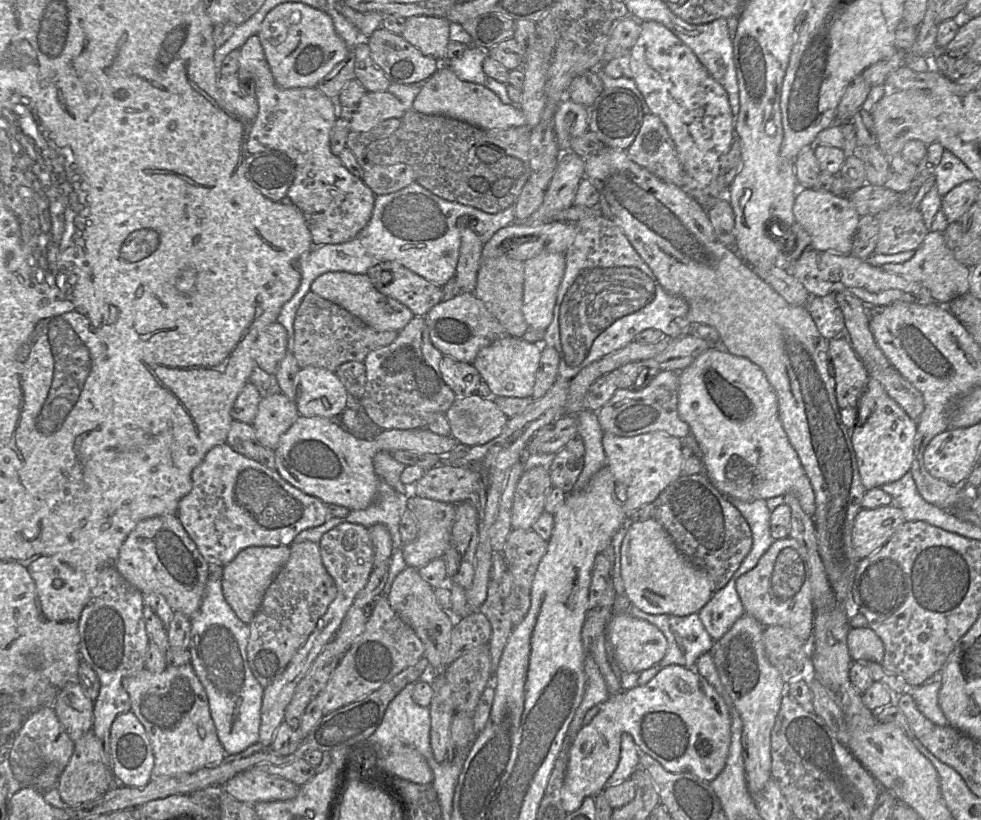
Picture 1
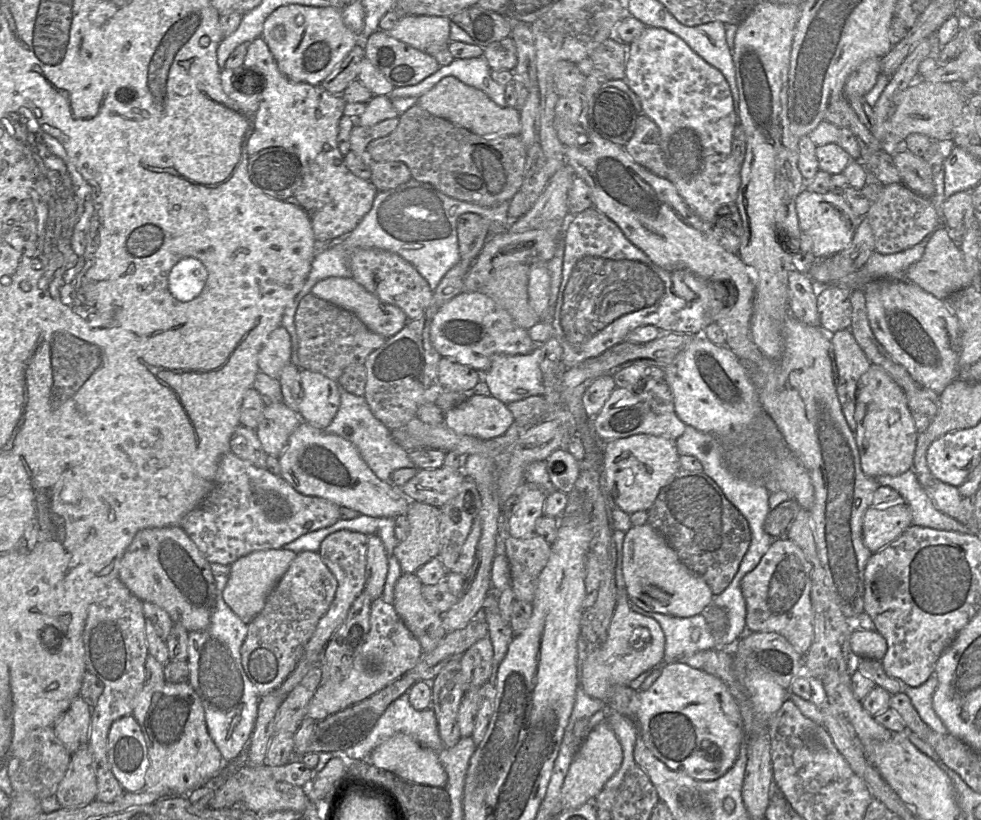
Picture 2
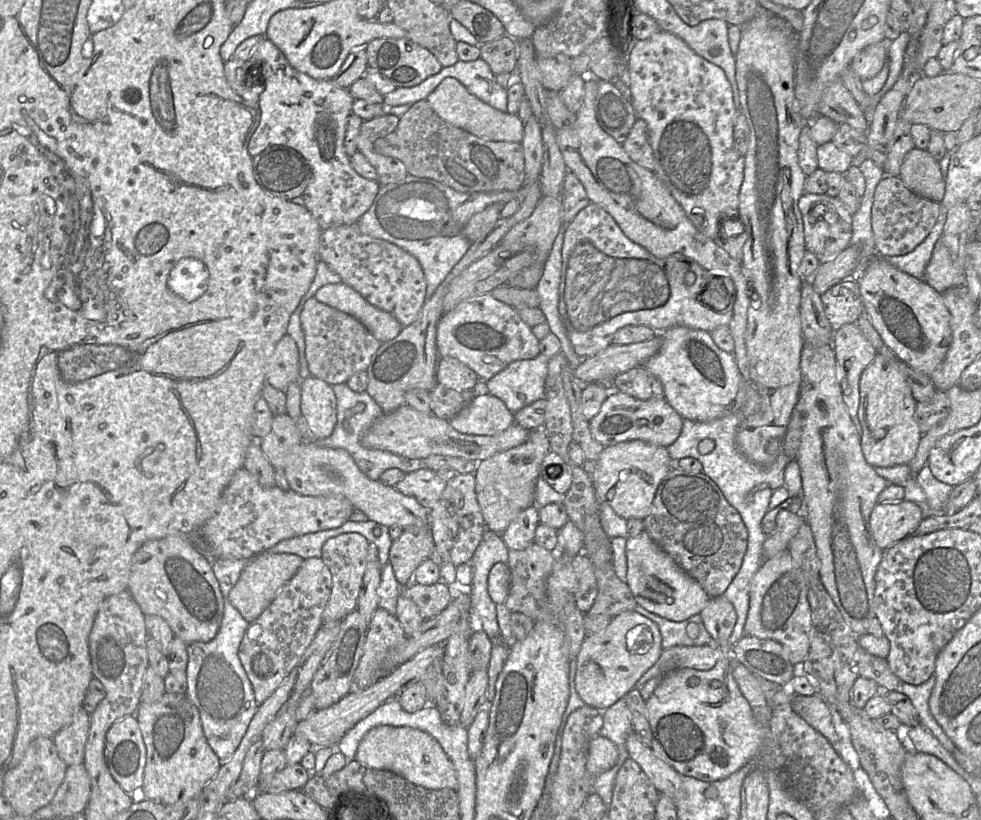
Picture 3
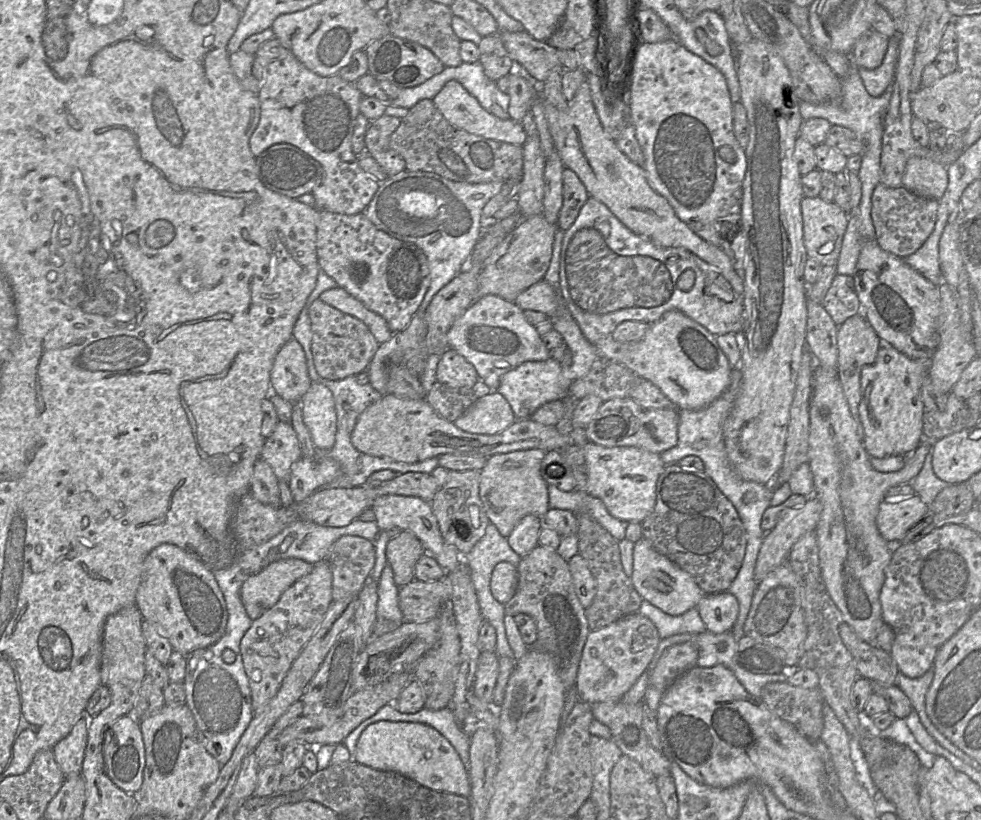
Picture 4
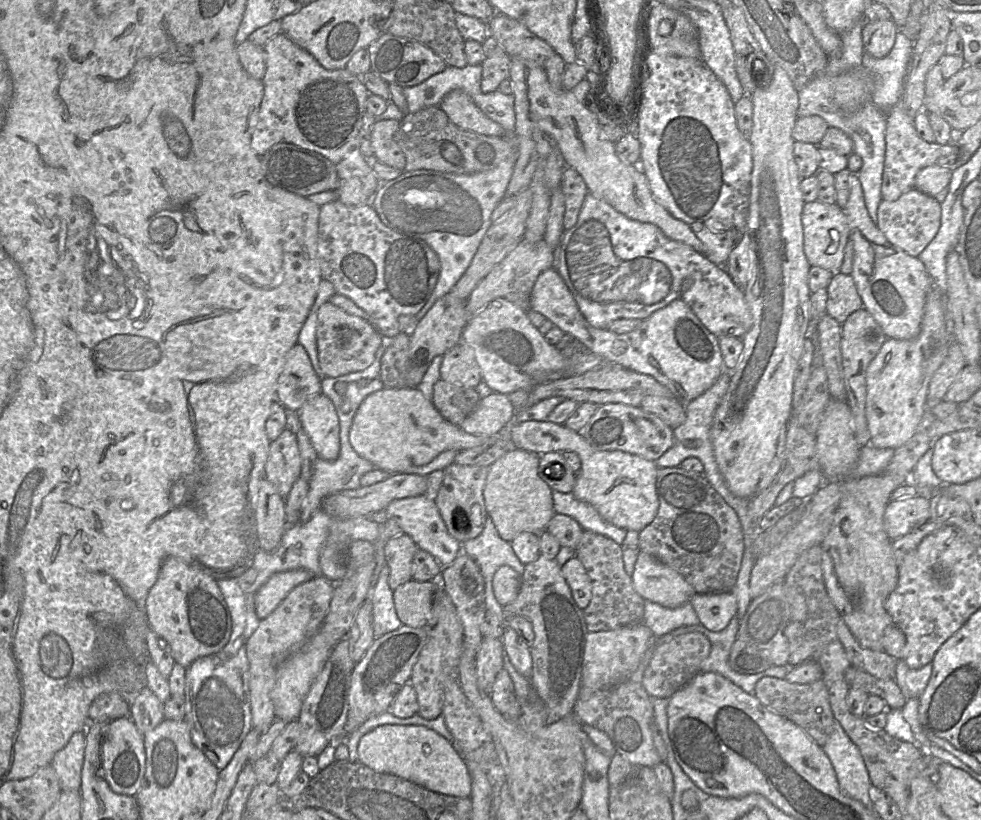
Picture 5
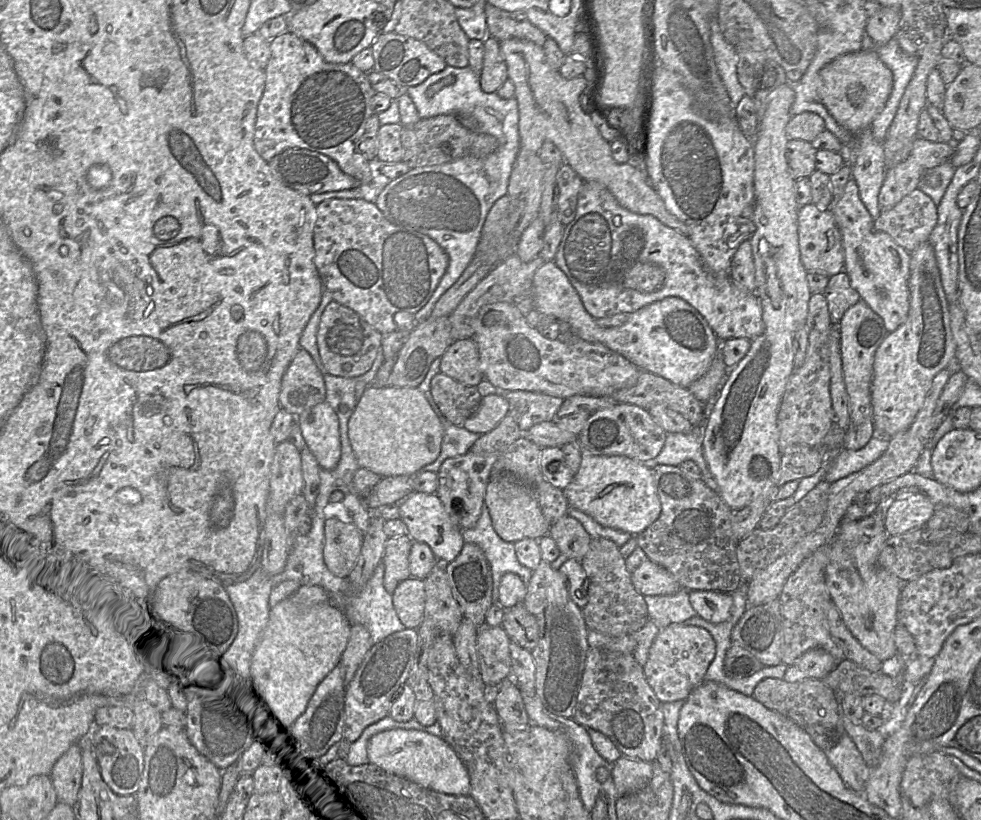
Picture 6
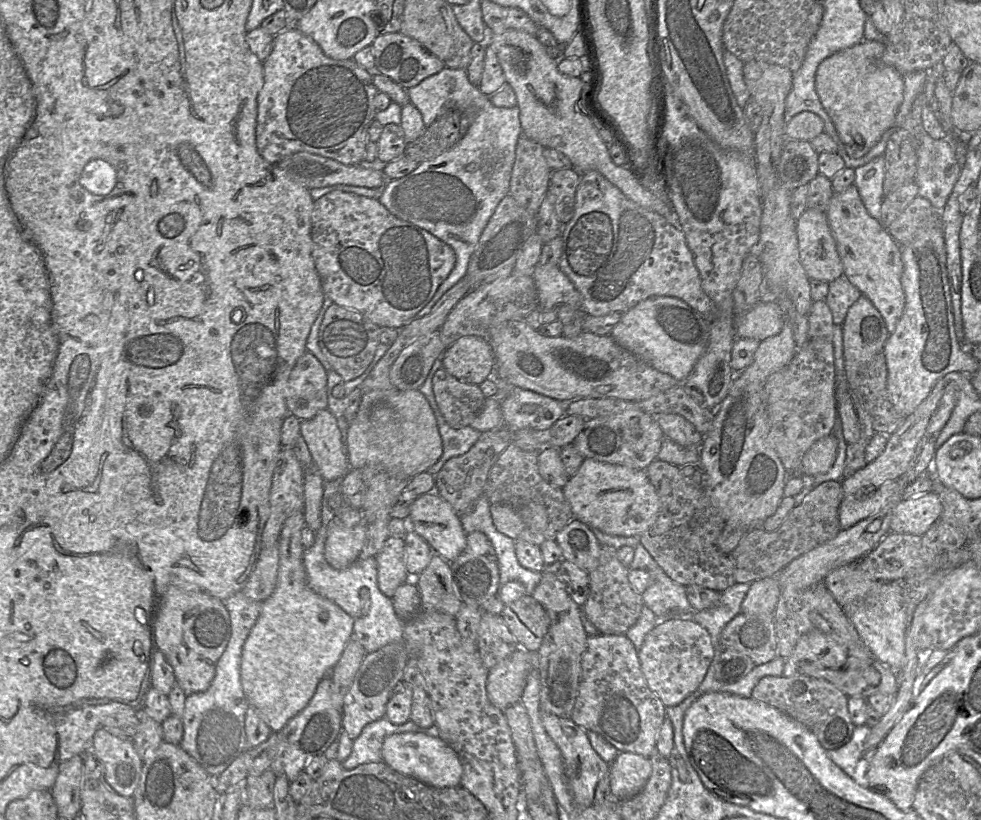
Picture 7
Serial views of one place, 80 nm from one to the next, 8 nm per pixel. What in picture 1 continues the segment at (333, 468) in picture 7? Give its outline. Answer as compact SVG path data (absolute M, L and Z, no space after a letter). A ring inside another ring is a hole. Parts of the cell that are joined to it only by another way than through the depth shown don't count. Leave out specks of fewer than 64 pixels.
M308 366L297 374L295 404L300 416L338 419L350 396L336 372Z

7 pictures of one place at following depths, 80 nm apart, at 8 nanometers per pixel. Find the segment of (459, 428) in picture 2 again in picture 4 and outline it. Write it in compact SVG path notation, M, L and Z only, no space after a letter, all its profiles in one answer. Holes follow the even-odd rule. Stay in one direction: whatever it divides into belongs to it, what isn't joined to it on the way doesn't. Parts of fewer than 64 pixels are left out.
M497 391L484 395L453 423L461 430L476 434L496 434L516 422L514 412Z

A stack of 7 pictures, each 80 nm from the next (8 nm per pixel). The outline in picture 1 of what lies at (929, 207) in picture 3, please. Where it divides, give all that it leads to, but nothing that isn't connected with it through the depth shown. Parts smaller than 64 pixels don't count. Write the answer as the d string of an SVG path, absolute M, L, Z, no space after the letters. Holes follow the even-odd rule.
M919 208L908 211L887 209L876 217L879 223L879 237L875 252L878 254L917 250L929 232Z

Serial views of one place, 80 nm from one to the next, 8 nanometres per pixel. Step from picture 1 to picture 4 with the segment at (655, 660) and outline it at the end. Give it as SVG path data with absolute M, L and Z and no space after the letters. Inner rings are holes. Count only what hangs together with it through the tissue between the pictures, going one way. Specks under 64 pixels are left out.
M640 613L590 631L579 662L575 690L581 702L616 702L632 687L651 662L660 637L651 620Z

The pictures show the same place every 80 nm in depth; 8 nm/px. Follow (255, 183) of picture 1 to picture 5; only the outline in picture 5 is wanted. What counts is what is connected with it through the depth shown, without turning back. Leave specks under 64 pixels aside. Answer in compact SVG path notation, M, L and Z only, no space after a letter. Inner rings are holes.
M278 143L259 156L262 173L274 187L308 197L327 190L336 190L338 175L334 165L321 154L290 143Z

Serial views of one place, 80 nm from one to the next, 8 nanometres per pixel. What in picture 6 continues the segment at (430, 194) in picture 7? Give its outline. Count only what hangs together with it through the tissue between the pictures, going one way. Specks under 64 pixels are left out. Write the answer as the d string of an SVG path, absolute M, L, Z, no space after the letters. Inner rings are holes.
M447 65L444 70L428 76L422 83L404 90L413 101L420 118L443 114L456 115L458 118L471 117L477 125L476 130L472 131L492 135L498 141L497 149L482 158L467 155L440 165L412 168L396 179L383 182L381 189L375 196L376 206L389 222L427 235L443 248L449 257L447 270L437 288L429 301L415 314L415 320L422 321L430 317L441 296L460 278L468 267L477 252L488 213L495 202L508 193L509 179L520 150L519 109L515 97L503 99L496 92L483 92L480 87L480 75L475 73L469 66L456 68ZM450 75L456 79L454 84L444 86L433 96L428 95L427 91L433 84Z

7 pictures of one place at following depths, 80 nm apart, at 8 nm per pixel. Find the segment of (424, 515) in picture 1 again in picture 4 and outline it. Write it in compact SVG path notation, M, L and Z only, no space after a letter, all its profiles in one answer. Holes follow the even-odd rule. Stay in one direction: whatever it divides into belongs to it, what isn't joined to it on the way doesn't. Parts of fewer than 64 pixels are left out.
M402 531L388 541L386 558L398 587L403 587L415 579L415 565L424 554L426 550L423 544L409 531Z

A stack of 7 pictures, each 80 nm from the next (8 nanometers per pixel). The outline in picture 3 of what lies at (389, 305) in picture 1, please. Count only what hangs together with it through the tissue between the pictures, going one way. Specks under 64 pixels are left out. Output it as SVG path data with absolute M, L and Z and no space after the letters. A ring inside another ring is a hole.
M343 282L322 286L314 297L356 318L381 343L396 338L403 328L392 314L373 306Z

